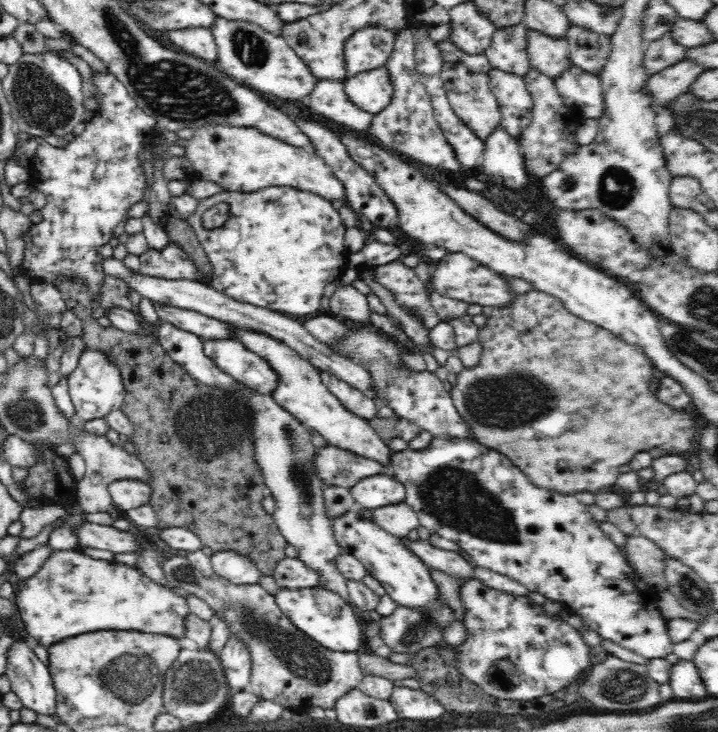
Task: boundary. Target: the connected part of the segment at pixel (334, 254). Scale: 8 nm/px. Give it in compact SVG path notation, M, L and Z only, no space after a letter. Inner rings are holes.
M266 186L250 193L216 192L200 199L186 222L213 266L213 273L208 282L210 287L234 300L264 307L287 317L303 320L321 312L322 290L330 282L338 284L344 276L344 270L349 268L352 251L345 242L347 228L340 218L340 213L334 208L330 198L310 190L292 186ZM219 202L228 203L228 222L218 228L204 228L202 214Z

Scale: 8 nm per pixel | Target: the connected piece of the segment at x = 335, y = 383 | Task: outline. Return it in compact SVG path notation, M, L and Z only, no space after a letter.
M320 371L321 381L325 386L340 399L340 402L350 412L357 414L360 418L371 419L380 414L379 404L369 395L356 390L347 382L336 378L332 373Z

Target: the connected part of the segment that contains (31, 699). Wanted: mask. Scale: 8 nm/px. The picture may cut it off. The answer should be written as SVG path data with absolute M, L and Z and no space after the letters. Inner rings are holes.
M12 638L10 645L6 650L4 676L10 681L11 691L18 695L27 712L54 716L55 690L48 665L40 660L26 641Z

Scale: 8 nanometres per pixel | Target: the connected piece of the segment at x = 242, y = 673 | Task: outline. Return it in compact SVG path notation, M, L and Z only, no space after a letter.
M229 638L222 651L218 652L220 664L226 677L229 690L242 692L247 690L251 675L251 666L246 649L242 642Z

